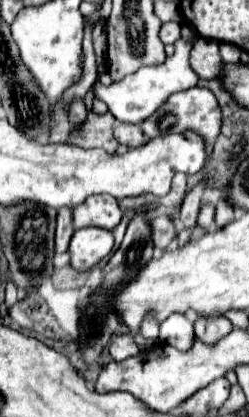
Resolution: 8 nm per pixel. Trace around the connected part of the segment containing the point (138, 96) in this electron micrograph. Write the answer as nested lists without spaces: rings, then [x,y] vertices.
[[[182,39],[178,43],[174,43],[176,51],[172,57],[168,57],[162,65],[156,67],[142,67],[140,71],[126,75],[122,81],[116,81],[112,85],[102,85],[100,81],[92,85],[92,93],[94,99],[100,99],[108,105],[108,111],[122,123],[134,123],[140,125],[142,119],[146,119],[148,115],[152,115],[162,101],[166,101],[174,91],[184,91],[188,87],[194,87],[198,83],[198,75],[196,71],[192,71],[190,63],[188,63],[188,55],[192,45],[184,43]]]

